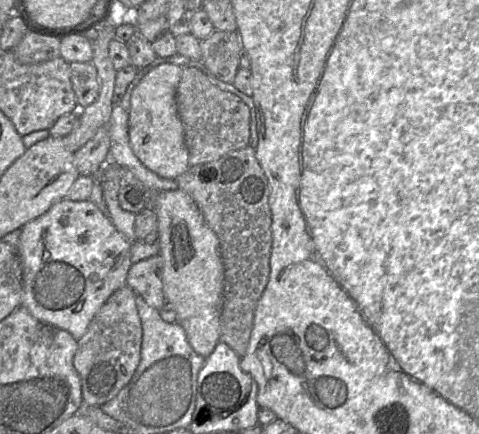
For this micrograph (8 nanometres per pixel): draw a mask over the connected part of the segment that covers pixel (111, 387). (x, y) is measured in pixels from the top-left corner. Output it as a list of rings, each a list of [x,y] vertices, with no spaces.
[[[124,285],[114,291],[77,341],[74,367],[81,379],[83,404],[100,407],[130,381],[140,362],[142,326],[135,292]]]

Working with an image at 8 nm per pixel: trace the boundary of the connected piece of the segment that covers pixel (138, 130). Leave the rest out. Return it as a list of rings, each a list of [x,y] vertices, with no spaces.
[[[169,63],[152,69],[133,89],[129,110],[128,134],[134,154],[158,176],[175,180],[190,167],[184,126],[176,103],[182,69]]]

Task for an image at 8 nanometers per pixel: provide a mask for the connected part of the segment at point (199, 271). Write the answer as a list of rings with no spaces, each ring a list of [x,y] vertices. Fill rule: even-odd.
[[[182,189],[154,192],[151,206],[158,219],[159,254],[163,258],[162,282],[166,303],[176,311],[176,323],[185,330],[192,348],[207,358],[220,341],[220,316],[224,296],[224,264],[216,233],[206,223],[192,197]]]

